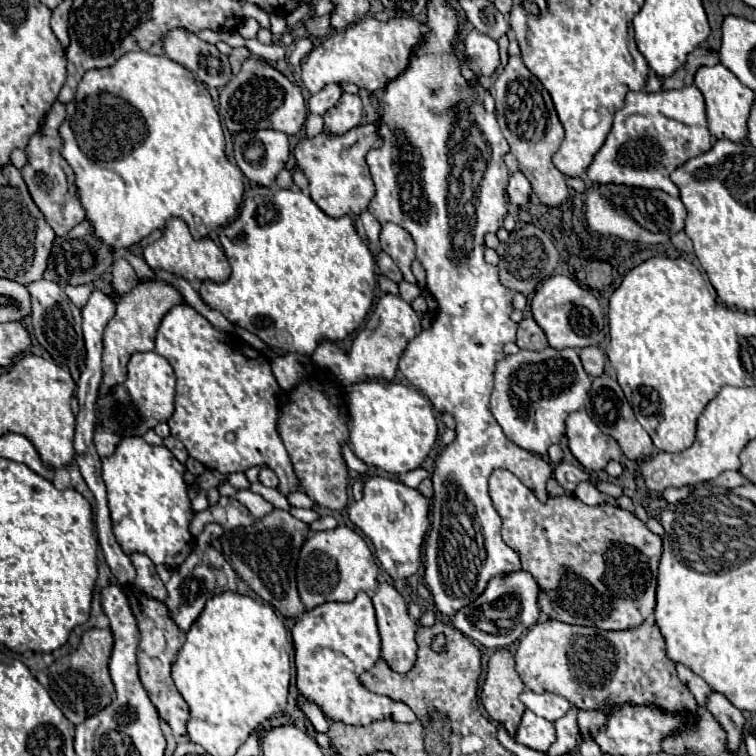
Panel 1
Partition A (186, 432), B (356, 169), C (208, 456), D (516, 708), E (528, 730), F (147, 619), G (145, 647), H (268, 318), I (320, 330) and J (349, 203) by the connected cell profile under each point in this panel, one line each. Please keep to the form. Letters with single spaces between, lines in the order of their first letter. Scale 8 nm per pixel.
A C
B J
D
E
F G
H I

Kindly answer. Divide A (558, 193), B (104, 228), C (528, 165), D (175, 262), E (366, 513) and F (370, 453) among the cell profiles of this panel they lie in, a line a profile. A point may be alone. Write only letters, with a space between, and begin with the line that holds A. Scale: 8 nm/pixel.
A C
B
D
E
F

